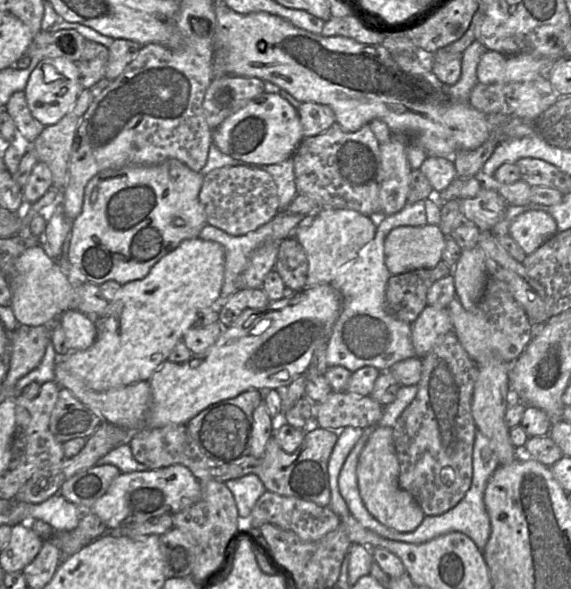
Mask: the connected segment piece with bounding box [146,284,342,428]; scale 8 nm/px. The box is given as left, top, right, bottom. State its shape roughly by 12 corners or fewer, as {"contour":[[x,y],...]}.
{"contour":[[332,284],[246,309],[163,362],[146,428],[185,424],[307,372],[342,307]]}

